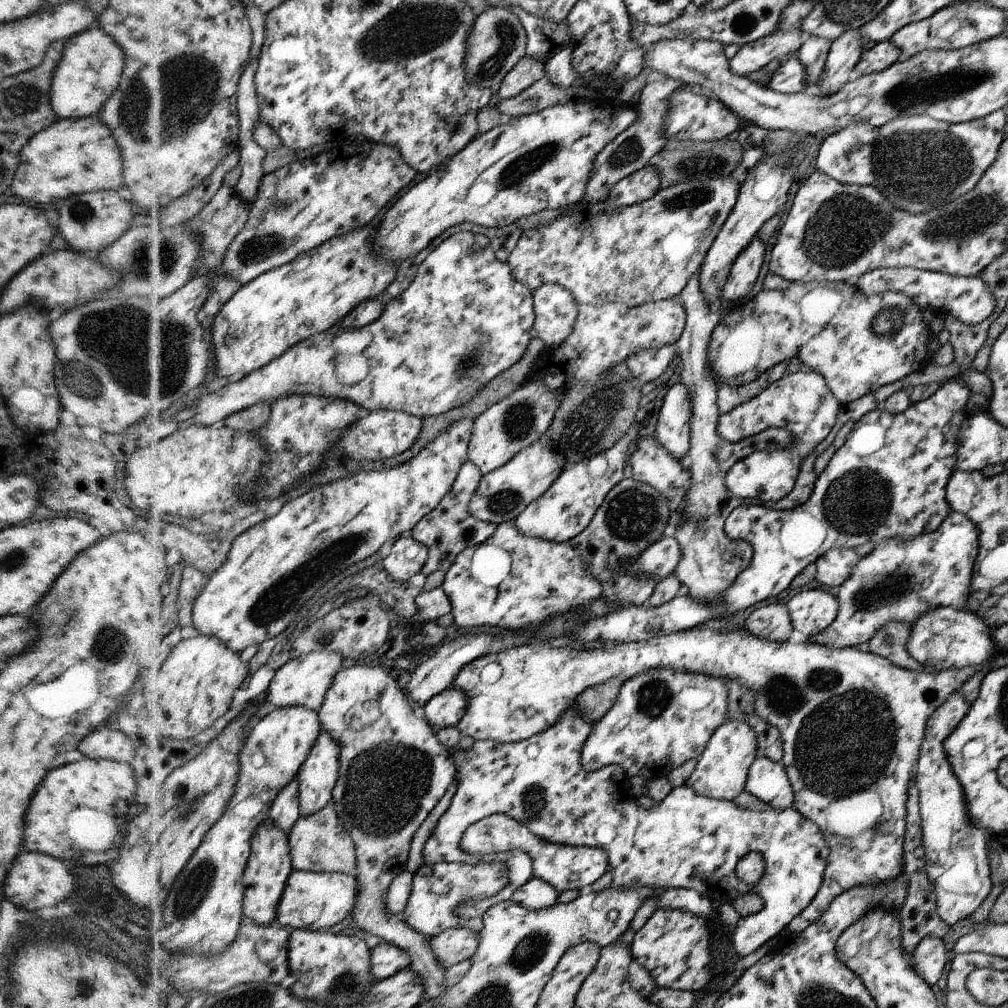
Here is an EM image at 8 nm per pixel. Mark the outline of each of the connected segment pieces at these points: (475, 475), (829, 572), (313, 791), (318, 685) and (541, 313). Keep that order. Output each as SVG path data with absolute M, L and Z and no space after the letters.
M467 460L456 475L450 492L442 498L440 504L432 512L424 516L410 531L414 539L429 547L428 560L422 570L424 574L432 573L435 570L447 571L452 568L456 558L462 552L470 547L481 545L497 532L498 524L483 521L475 517L474 514L470 514L470 502L472 502L480 486L483 476L478 466Z
M869 543L860 548L845 548L840 551L835 547L828 553L822 554L816 562L816 580L822 587L839 587L850 576L851 568L860 559L868 556L876 545L876 543Z
M325 729L301 768L301 809L304 817L320 813L334 802L334 791L341 773L342 747Z
M314 651L284 665L270 685L268 701L280 707L302 705L320 712L333 688L334 681L344 669L345 654L340 651Z
M557 284L542 285L534 291L536 324L535 336L544 341L546 348L560 347L572 334L578 322L579 308L573 294Z

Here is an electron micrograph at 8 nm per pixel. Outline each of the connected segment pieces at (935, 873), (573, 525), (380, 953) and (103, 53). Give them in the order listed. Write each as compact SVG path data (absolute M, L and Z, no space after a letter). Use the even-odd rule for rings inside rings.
M960 690L934 712L927 723L918 774L914 779L920 794L925 869L928 878L934 882L940 915L947 924L970 917L990 894L994 884L989 863L989 842L994 839L1004 846L999 834L975 828L971 823L964 791L945 753L945 738L968 716L970 704Z
M637 423L630 428L622 440L612 449L597 454L585 461L580 461L573 466L568 466L557 478L557 482L536 501L527 507L524 513L516 517L514 524L523 535L554 541L555 543L567 543L572 541L577 534L586 529L597 510L605 502L605 497L624 479L626 468L626 452L628 444L638 439Z
M382 941L373 952L373 973L378 980L396 976L411 966L411 956L398 945Z
M97 24L67 38L50 87L49 103L57 118L81 119L98 115L105 102L119 88L125 67L124 57L114 37L106 34Z

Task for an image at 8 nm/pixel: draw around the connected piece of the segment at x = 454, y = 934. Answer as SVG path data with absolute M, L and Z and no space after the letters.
M454 927L429 938L429 941L441 965L450 968L462 960L472 958L481 944L481 933L468 927Z

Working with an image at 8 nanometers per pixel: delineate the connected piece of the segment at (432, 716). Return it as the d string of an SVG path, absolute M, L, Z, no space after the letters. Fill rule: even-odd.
M450 687L433 696L424 706L426 718L436 730L444 727L456 727L465 716L469 696L458 687Z

